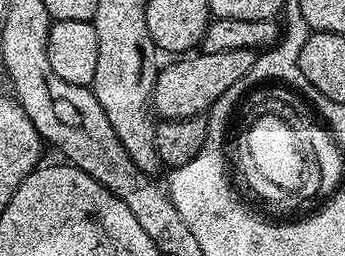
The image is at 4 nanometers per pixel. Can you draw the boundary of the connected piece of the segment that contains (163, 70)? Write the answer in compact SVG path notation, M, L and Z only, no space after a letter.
M226 49L222 53L192 53L180 57L177 63L159 68L156 84L152 90L151 106L161 120L185 119L191 115L204 115L250 69L256 64L257 52L246 49Z

